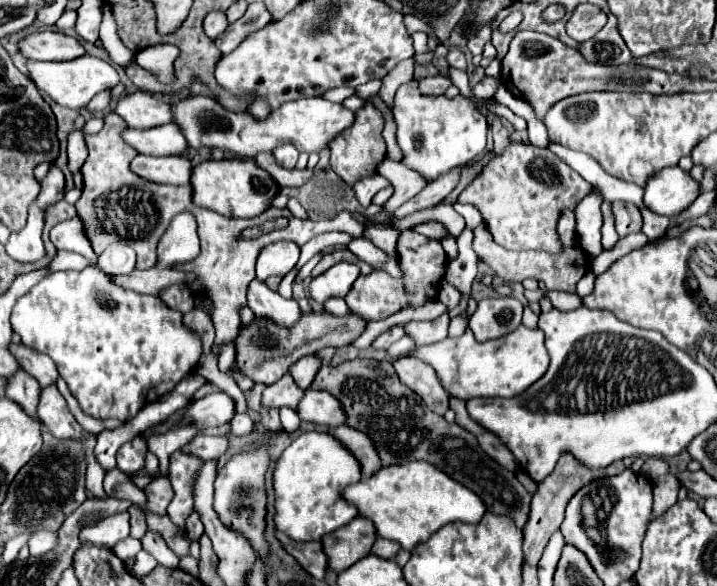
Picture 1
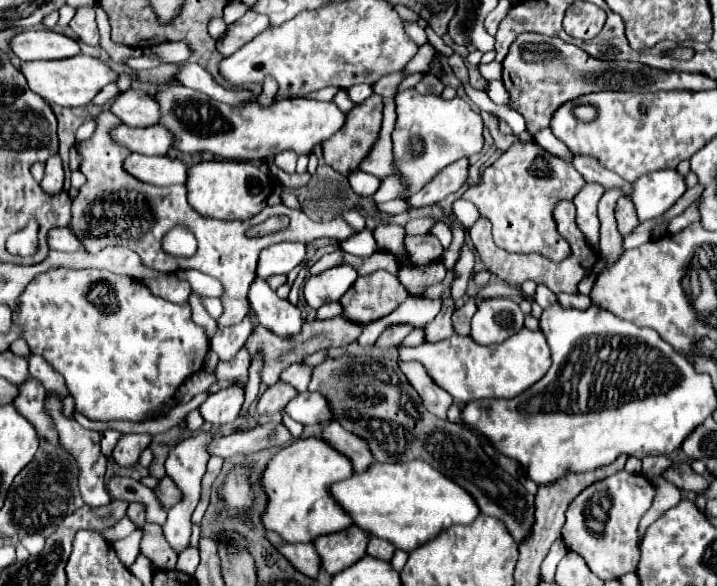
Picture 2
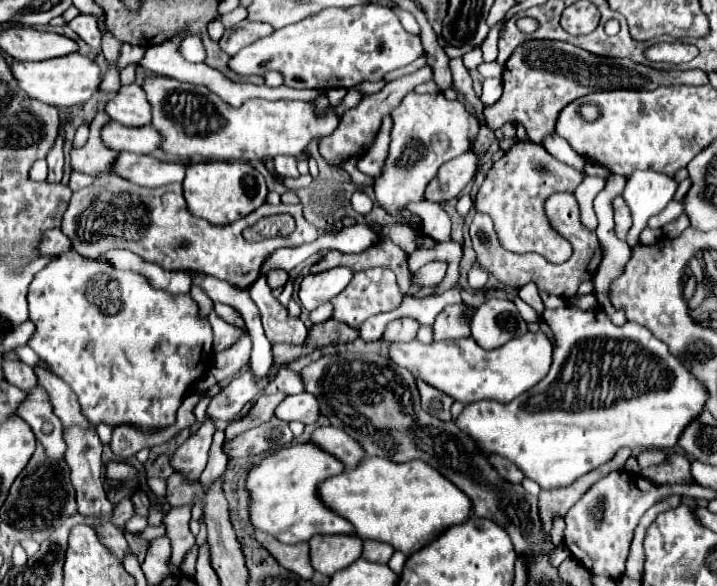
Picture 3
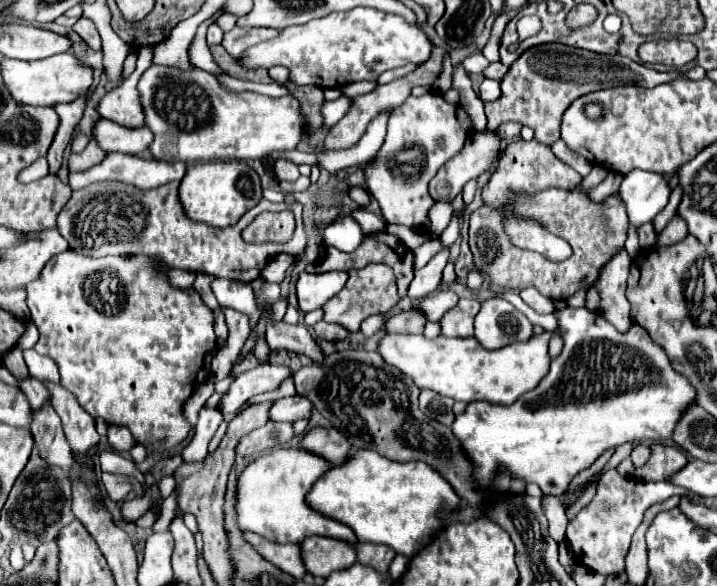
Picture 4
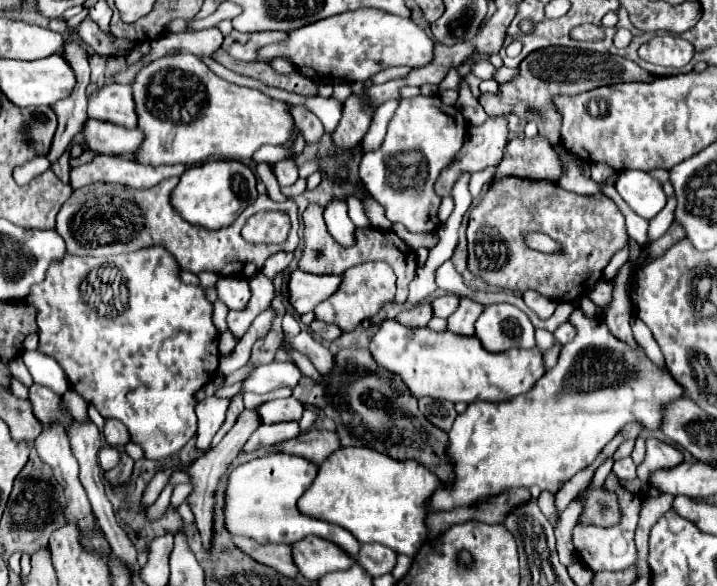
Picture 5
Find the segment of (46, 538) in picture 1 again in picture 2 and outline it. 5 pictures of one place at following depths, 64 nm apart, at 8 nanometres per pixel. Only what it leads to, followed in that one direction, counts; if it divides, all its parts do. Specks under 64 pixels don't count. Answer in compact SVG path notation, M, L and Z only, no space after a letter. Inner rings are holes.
M32 534L32 536L26 536L22 540L22 546L26 546L30 554L40 554L44 550L44 542L46 542L46 538L42 534L40 536L38 534Z

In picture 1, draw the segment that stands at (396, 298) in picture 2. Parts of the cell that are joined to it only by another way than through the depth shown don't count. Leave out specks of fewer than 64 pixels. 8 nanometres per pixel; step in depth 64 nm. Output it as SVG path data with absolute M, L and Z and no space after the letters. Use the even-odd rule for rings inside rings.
M406 230L400 234L398 238L398 266L402 270L402 278L390 278L384 272L370 272L370 274L362 274L350 294L344 298L350 312L366 318L366 320L384 320L392 314L396 314L398 310L406 308L406 306L424 306L426 302L436 302L438 300L438 290L440 290L440 282L446 276L446 252L442 250L442 244L438 240L430 240L414 230Z

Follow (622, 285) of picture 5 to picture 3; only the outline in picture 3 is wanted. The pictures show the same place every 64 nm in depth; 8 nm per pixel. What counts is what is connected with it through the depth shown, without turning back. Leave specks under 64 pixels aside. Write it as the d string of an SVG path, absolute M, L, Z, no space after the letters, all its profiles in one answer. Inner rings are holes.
M610 176L610 180L608 180L606 186L604 186L604 190L602 190L602 192L596 196L596 200L594 200L594 210L596 210L596 216L598 216L596 236L598 236L600 246L602 246L602 250L604 250L604 252L602 252L602 262L600 262L600 266L598 266L596 274L594 274L594 286L596 286L596 296L598 296L598 302L600 302L600 308L604 308L606 314L610 314L610 318L612 318L614 324L626 322L622 310L614 310L614 308L608 304L608 286L610 286L610 282L612 282L618 274L622 274L622 266L624 266L626 258L630 258L630 246L628 246L628 242L616 238L616 232L614 232L614 214L612 214L612 200L622 194L624 186L626 186L626 180L624 180L622 176Z

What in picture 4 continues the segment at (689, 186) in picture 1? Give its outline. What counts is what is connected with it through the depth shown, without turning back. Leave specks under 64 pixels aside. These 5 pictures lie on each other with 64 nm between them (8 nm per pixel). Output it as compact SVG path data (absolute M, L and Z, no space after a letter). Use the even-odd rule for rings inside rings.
M632 170L624 176L624 182L620 186L620 198L626 204L628 214L632 216L626 240L626 250L630 252L630 258L638 254L638 228L646 222L652 222L656 214L664 210L670 192L672 190L662 174Z

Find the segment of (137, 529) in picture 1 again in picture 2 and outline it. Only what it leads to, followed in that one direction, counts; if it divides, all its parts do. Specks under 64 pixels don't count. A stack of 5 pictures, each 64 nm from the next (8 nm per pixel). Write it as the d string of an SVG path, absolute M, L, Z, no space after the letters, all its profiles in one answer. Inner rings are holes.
M132 502L130 506L128 506L128 518L136 524L136 528L140 530L142 526L144 526L144 506L142 504L138 504L138 502Z

